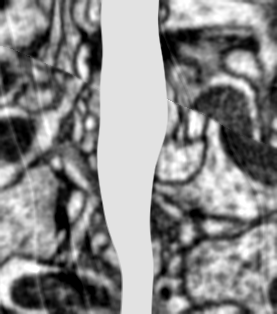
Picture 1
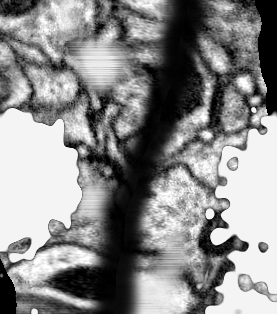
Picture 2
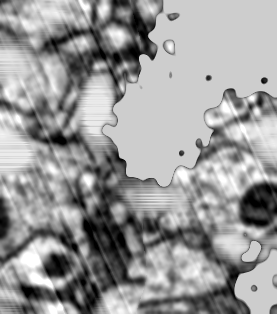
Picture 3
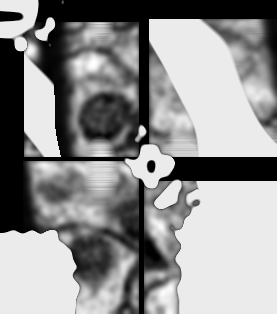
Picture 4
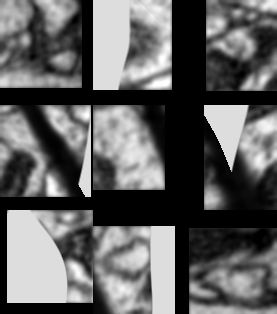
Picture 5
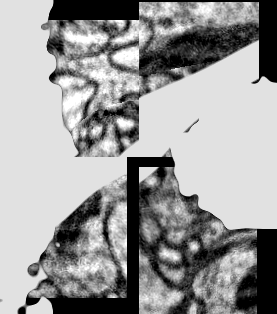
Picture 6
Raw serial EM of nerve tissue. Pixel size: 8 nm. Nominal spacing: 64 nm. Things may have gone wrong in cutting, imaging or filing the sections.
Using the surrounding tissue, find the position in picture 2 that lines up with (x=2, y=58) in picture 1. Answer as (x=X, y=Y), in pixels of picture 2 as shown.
(x=9, y=49)

